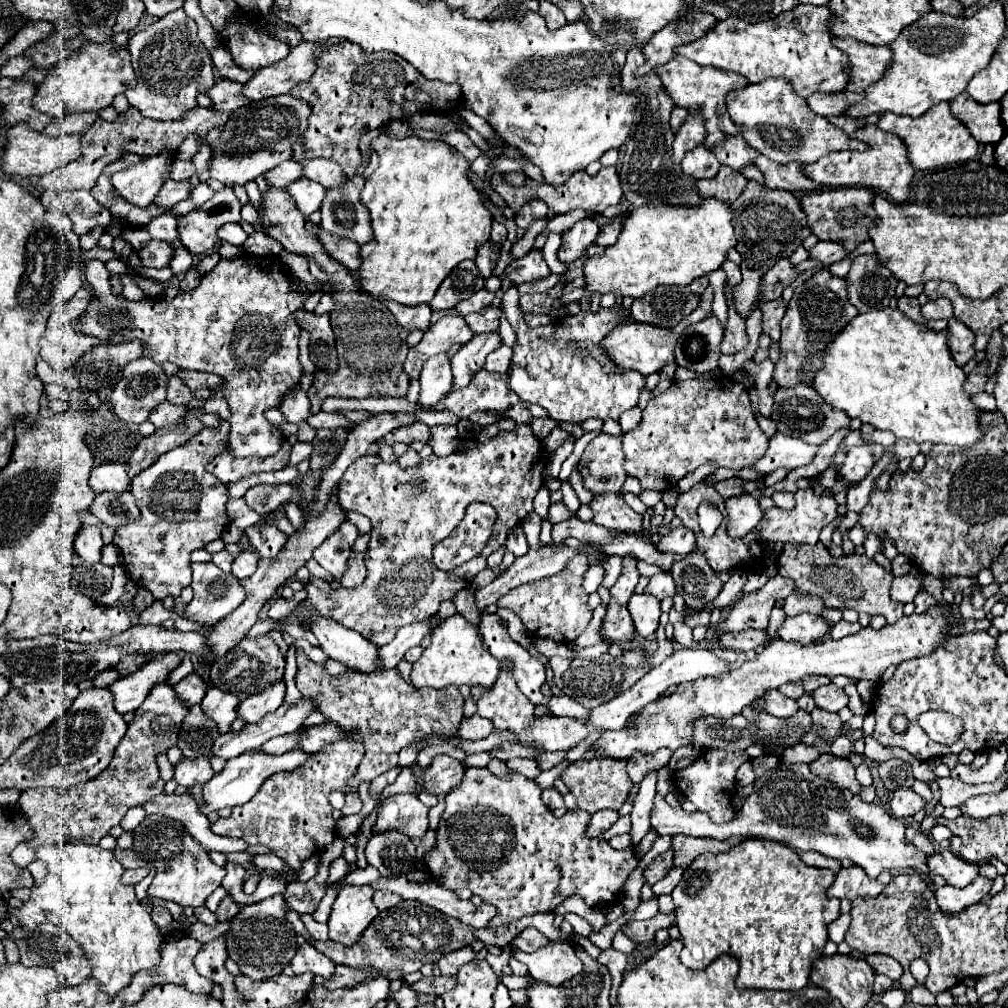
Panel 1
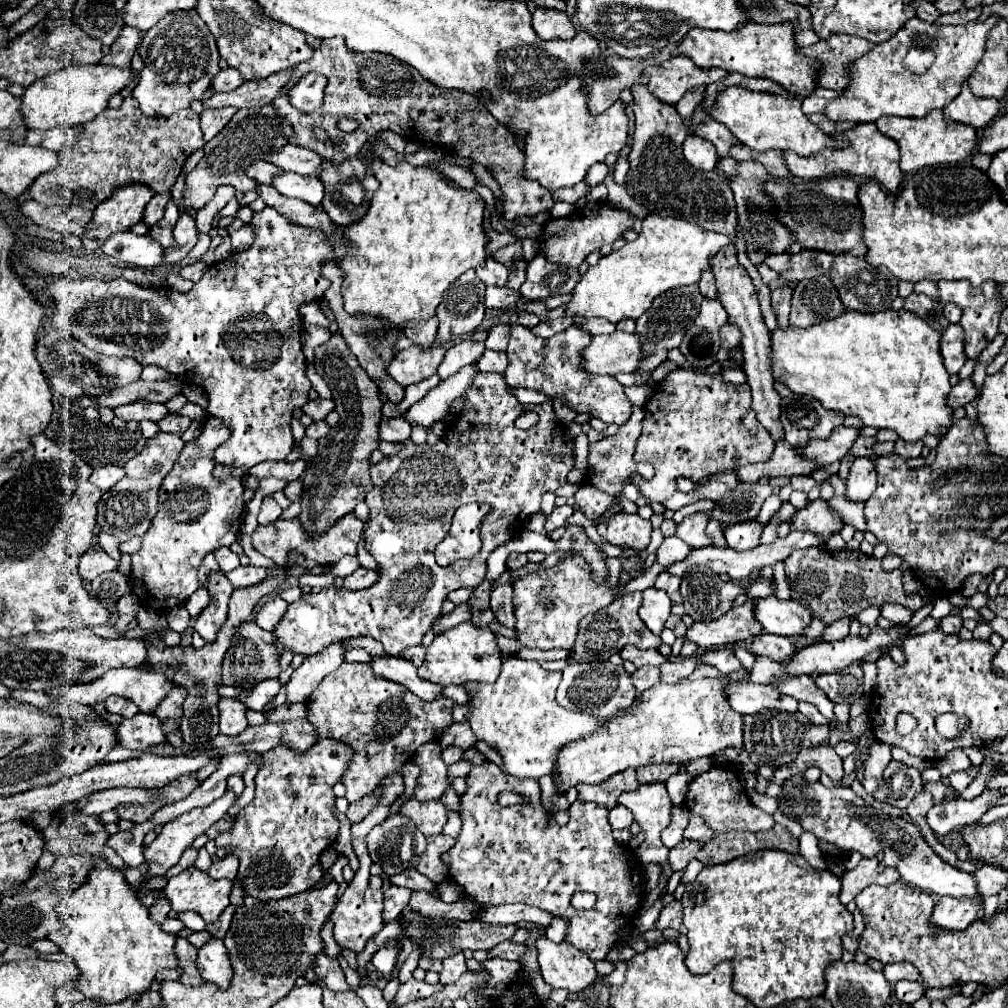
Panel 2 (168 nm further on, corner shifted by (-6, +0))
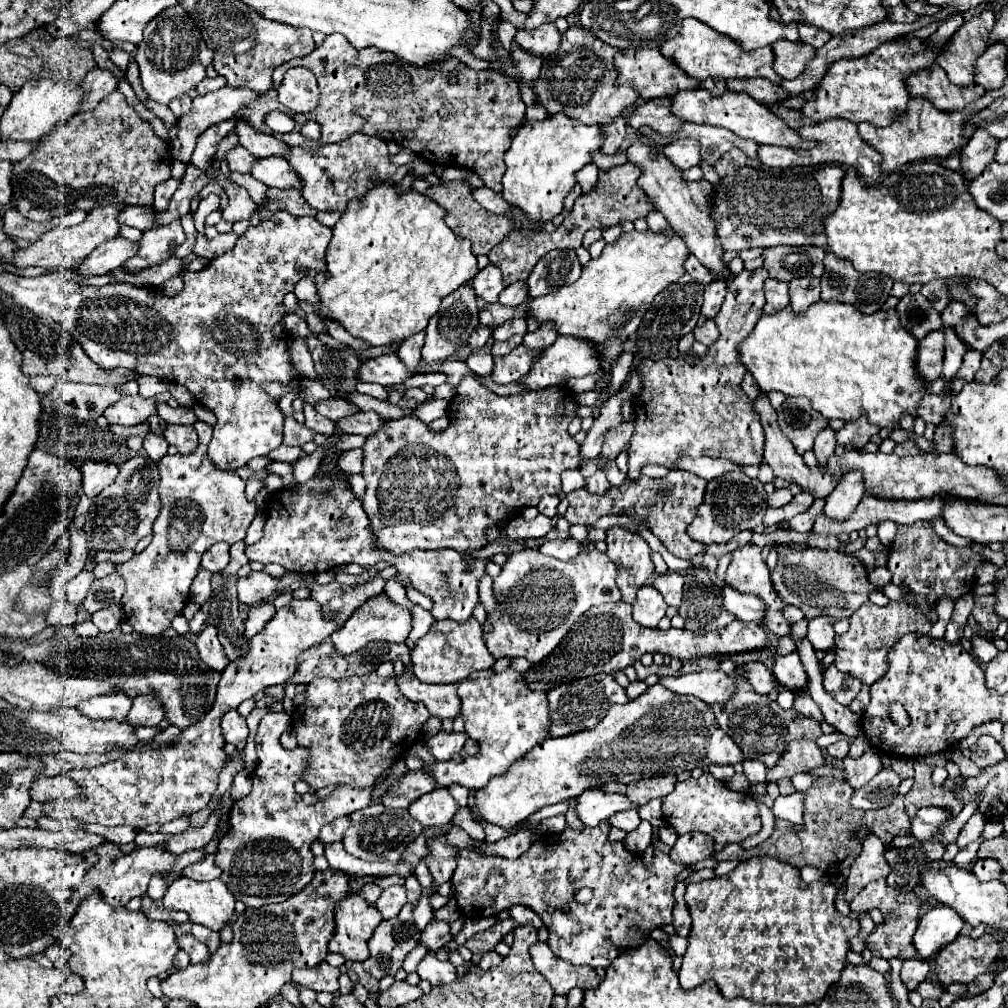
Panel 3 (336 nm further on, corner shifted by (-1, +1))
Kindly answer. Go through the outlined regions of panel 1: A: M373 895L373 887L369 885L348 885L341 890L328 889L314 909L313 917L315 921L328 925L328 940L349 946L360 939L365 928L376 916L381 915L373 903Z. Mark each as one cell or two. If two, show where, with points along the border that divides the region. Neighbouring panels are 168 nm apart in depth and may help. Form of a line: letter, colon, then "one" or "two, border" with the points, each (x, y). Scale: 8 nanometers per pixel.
A: two, border (338, 890), (331, 907), (326, 924)

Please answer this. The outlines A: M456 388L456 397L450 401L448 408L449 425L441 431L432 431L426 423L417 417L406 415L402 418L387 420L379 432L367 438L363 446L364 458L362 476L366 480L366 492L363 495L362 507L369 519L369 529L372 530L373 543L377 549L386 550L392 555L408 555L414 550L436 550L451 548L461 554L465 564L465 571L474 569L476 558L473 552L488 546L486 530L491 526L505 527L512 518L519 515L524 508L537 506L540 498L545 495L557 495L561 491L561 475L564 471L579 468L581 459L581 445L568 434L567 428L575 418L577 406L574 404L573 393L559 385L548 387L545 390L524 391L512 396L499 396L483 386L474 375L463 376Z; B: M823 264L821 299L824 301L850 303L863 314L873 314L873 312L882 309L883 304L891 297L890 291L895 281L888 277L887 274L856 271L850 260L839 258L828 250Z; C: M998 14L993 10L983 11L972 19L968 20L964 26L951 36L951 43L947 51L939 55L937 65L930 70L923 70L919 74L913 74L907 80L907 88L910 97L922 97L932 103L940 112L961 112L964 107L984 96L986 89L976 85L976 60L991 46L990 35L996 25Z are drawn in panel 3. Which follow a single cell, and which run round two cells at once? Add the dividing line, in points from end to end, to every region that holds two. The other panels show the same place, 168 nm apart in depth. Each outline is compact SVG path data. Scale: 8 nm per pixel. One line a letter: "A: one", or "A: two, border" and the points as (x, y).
A: one
B: one
C: two, border (937, 65), (955, 85), (975, 85)

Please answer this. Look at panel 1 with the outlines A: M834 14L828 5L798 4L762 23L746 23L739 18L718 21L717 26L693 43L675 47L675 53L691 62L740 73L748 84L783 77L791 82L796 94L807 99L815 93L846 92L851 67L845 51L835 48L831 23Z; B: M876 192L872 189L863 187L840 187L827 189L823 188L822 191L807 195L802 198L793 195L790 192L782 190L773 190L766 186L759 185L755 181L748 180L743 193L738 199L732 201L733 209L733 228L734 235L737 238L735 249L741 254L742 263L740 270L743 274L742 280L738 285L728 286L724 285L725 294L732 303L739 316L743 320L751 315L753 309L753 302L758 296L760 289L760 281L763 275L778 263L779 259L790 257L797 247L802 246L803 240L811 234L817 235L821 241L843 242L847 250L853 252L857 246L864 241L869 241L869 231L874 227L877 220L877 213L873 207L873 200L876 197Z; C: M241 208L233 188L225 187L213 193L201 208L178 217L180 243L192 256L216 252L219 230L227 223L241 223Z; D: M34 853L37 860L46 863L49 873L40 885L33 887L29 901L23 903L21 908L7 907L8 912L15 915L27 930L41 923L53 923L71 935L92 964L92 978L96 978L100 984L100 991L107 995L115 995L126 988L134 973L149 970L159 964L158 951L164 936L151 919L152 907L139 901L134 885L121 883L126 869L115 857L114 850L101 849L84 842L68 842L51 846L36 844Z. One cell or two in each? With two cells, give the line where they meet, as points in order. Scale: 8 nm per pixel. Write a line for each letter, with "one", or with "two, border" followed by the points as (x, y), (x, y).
A: one
B: two, border (800, 198), (799, 202), (806, 215), (807, 225), (812, 233)
C: one
D: one

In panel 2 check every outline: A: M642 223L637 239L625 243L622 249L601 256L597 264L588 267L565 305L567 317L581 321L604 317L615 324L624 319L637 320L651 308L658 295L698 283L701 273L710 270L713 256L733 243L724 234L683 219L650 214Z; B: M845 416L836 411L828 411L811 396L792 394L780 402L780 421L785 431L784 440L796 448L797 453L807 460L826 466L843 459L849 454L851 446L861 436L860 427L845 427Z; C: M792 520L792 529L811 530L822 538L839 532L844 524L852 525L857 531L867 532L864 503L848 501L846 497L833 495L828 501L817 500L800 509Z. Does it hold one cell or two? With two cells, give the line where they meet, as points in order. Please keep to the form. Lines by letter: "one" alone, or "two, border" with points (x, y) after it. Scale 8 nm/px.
A: one
B: two, border (842, 424), (837, 426), (825, 439), (814, 439), (796, 448)
C: two, border (827, 501), (827, 504), (839, 516), (843, 524)

